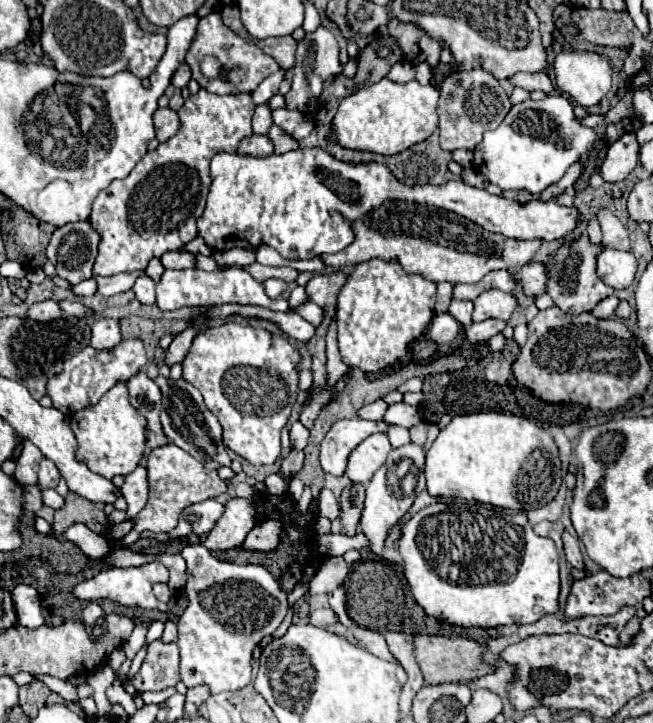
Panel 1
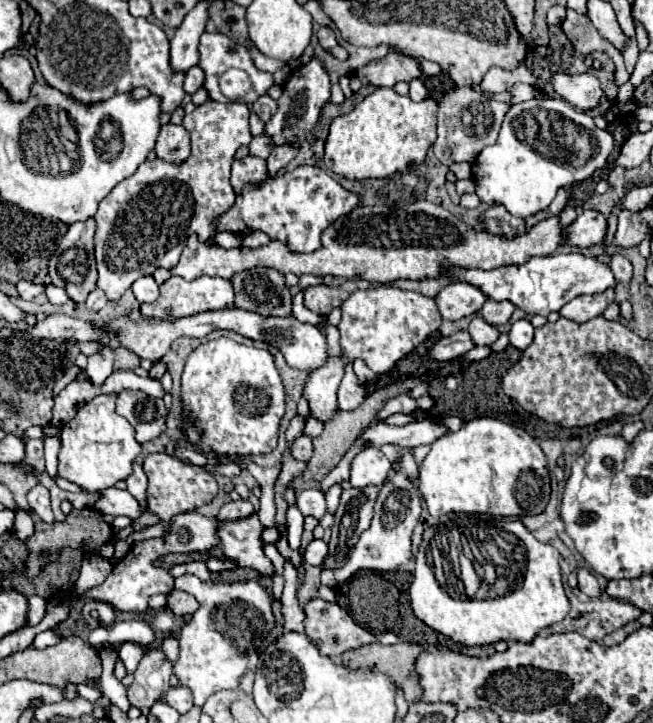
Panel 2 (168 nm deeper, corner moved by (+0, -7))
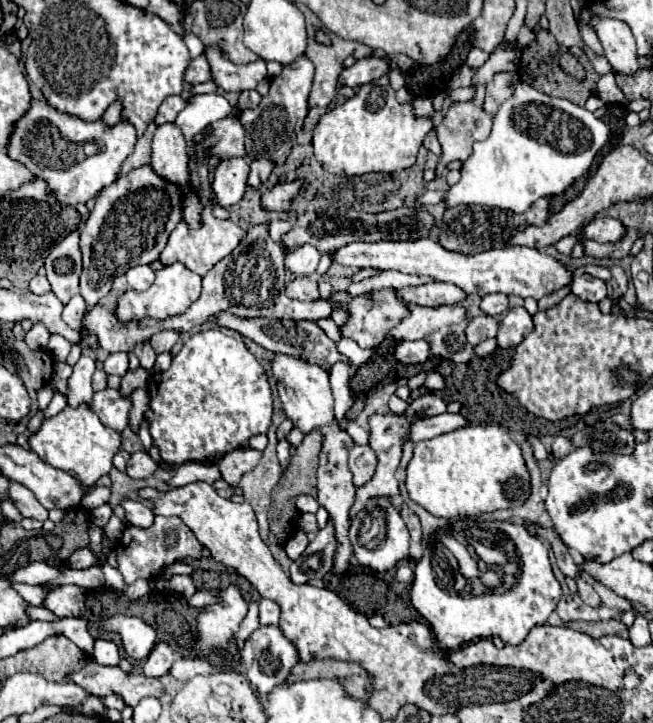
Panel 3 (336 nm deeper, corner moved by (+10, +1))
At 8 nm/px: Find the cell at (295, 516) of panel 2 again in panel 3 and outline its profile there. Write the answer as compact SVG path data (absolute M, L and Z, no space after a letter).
M260 600L260 624L278 624L280 606L274 600Z

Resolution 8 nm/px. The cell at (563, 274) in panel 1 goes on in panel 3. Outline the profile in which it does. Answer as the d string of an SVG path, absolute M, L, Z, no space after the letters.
M582 274L574 278L572 294L576 294L580 300L586 300L586 302L600 302L602 298L606 298L606 284L600 278Z

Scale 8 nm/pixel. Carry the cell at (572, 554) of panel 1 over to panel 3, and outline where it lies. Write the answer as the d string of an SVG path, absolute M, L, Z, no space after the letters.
M576 578L576 584L578 584L578 596L592 608L598 608L600 606L600 598L598 594L594 592L594 588L590 584L586 584L582 578Z

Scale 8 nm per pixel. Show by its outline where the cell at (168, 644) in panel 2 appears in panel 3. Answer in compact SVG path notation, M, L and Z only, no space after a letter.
M158 642L150 656L146 658L144 666L142 666L142 672L148 676L148 678L160 678L160 676L166 676L170 672L174 664L174 654L172 654L172 648L166 644L166 642Z

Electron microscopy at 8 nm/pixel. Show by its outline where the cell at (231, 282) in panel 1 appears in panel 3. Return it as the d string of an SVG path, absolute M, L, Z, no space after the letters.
M176 262L170 266L164 266L162 270L156 272L156 280L154 284L144 290L144 292L136 292L136 290L126 290L118 300L116 300L116 308L114 314L120 322L130 322L130 320L142 320L142 318L154 318L154 320L166 320L170 316L178 316L184 314L192 302L198 300L202 290L202 278L194 272L190 272L184 264Z

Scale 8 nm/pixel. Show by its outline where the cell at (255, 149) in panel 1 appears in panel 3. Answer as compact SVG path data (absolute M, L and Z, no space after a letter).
M230 158L218 164L214 172L212 190L218 206L228 208L242 200L248 180L248 162L244 158Z

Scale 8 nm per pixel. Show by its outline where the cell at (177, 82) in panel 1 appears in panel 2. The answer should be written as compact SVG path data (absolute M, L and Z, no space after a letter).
M194 66L194 68L190 68L188 72L186 72L186 80L184 80L184 92L186 94L194 94L200 86L204 84L204 72L198 68L198 66Z

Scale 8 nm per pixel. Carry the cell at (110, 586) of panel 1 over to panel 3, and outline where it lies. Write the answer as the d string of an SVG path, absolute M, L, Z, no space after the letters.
M156 516L154 526L148 528L148 530L126 524L124 536L122 536L122 540L118 542L118 548L116 548L116 558L118 558L118 564L120 564L118 570L122 572L126 584L132 584L138 578L146 578L146 580L158 578L156 574L166 564L172 564L172 562L178 562L178 560L184 560L184 558L196 558L198 560L200 552L202 552L202 544L198 542L194 532L180 518Z

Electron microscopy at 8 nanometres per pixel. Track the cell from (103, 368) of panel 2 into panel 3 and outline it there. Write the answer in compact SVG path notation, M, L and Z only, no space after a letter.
M82 356L78 360L78 364L74 366L74 372L72 376L68 378L68 406L76 408L80 404L90 404L92 402L92 374L94 374L96 366L94 366L94 360L90 356Z

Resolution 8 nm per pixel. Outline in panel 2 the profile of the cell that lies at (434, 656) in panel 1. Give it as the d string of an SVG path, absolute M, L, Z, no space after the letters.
M378 642L356 648L354 652L344 652L342 654L342 662L350 668L374 668L378 672L384 672L396 686L404 688L404 696L408 700L408 704L418 702L422 698L422 686L416 674L416 660L418 656L424 652L424 648L420 644L412 644L412 642L398 642L394 646L382 646Z

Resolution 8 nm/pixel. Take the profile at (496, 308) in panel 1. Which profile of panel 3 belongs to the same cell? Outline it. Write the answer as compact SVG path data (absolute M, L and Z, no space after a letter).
M488 294L480 302L480 310L490 316L500 316L508 310L508 296L506 294Z

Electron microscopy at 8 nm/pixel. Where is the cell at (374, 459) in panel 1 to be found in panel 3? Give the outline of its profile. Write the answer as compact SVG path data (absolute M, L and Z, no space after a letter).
M354 446L350 450L350 472L354 476L354 486L364 486L376 472L376 454L370 446Z

